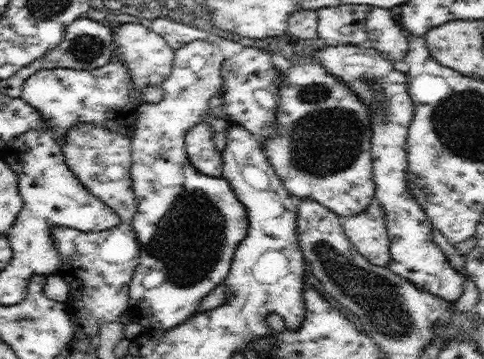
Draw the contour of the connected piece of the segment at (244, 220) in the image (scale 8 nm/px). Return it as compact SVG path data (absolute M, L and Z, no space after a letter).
M197 39L174 51L174 65L162 84L164 96L158 103L143 102L138 108L137 130L131 141L131 188L137 211L133 230L141 254L130 282L129 306L125 314L132 322L154 329L171 329L192 318L201 301L219 284L224 284L233 262L237 245L247 236L248 212L235 196L231 184L222 176L207 176L190 164L185 148L187 131L205 120L209 101L218 96L223 86L223 50L211 40Z

